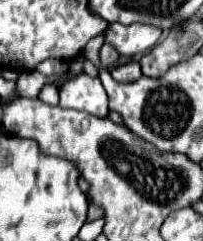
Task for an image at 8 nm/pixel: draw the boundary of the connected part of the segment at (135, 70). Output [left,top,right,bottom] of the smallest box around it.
[110,62,142,82]

